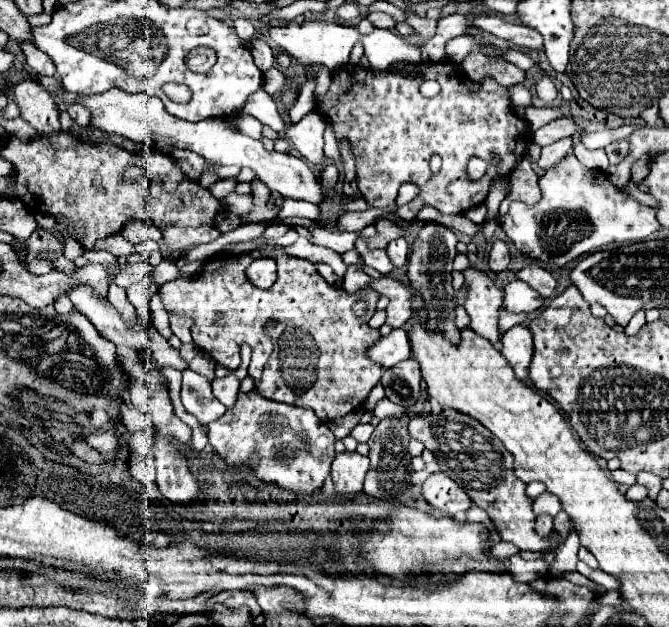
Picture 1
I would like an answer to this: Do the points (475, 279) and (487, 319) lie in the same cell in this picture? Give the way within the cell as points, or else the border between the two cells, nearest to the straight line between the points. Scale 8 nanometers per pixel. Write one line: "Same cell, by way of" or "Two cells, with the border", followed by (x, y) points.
Same cell, by way of (483, 300)

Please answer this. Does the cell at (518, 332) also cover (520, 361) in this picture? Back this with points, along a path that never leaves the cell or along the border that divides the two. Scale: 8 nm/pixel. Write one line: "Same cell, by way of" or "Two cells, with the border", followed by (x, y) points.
Same cell, by way of (521, 347)

